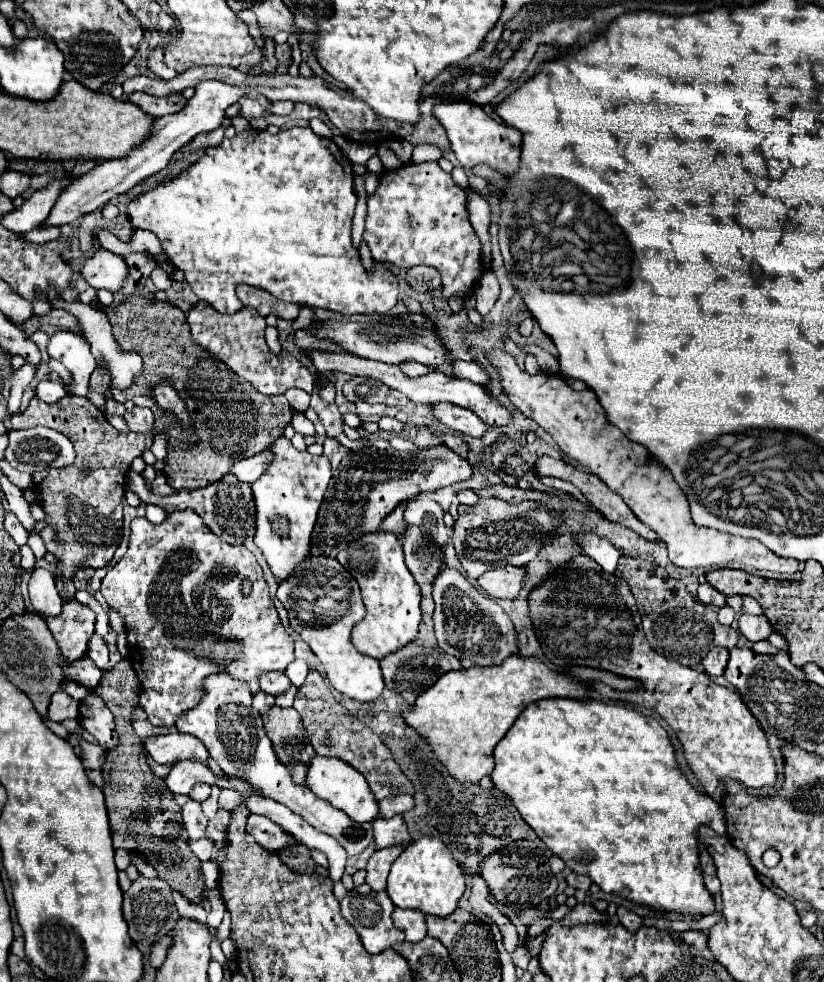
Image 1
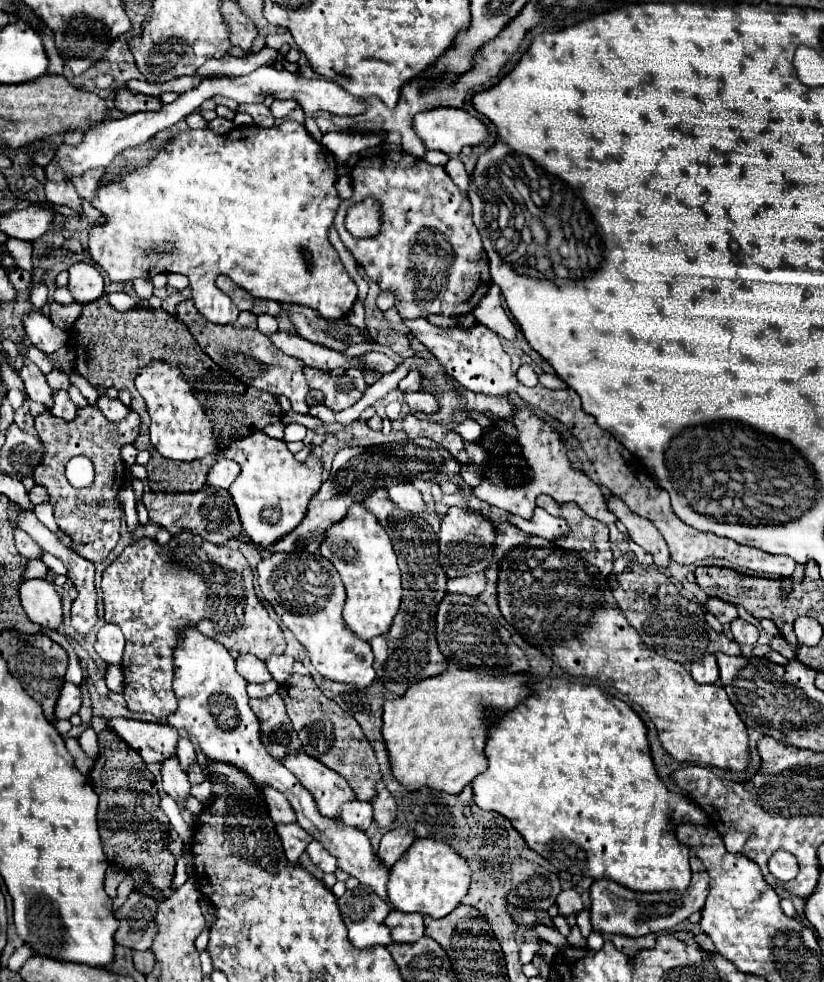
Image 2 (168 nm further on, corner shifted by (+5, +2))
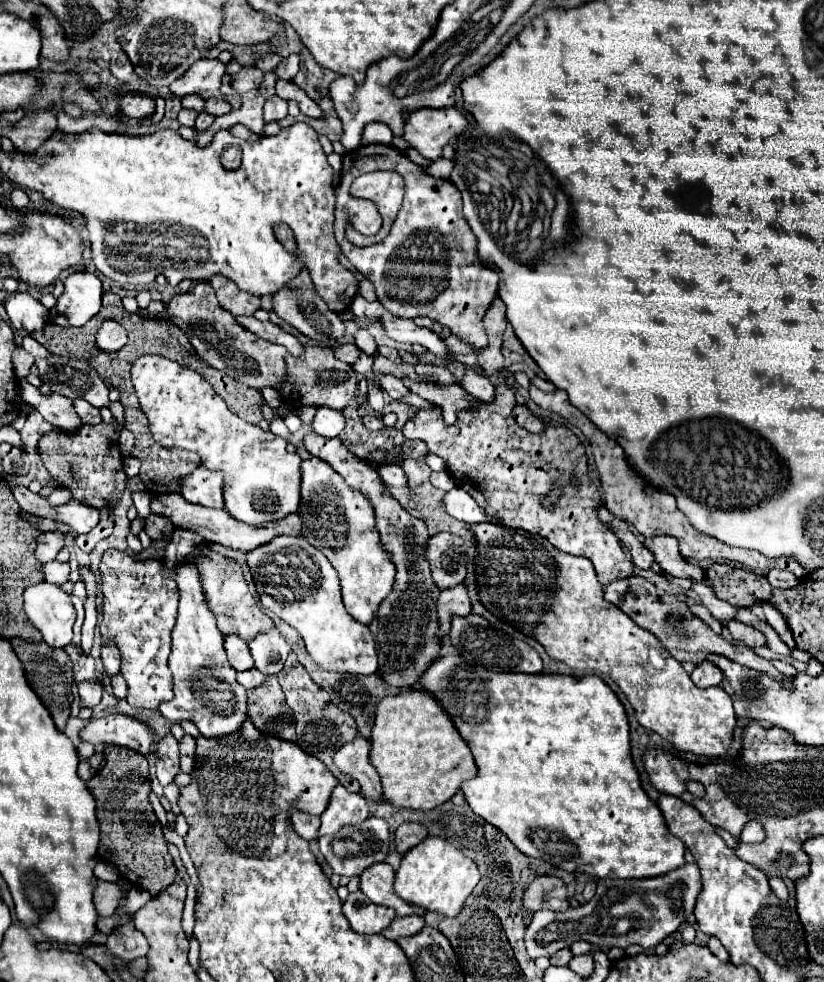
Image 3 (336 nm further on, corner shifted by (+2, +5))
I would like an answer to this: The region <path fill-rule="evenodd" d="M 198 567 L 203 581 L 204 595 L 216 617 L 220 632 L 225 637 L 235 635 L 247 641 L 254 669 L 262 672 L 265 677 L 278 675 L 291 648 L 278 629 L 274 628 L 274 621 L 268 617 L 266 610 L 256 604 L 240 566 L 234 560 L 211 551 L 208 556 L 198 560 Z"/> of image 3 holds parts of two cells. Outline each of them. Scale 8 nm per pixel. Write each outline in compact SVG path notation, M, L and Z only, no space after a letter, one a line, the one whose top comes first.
M211 551L208 556L198 560L198 567L203 581L204 595L223 636L235 635L248 641L256 636L257 632L266 632L275 627L266 610L256 604L242 570L234 560Z
M272 628L266 632L257 632L256 636L247 641L253 668L265 677L278 675L291 652L290 646L282 637L278 629Z

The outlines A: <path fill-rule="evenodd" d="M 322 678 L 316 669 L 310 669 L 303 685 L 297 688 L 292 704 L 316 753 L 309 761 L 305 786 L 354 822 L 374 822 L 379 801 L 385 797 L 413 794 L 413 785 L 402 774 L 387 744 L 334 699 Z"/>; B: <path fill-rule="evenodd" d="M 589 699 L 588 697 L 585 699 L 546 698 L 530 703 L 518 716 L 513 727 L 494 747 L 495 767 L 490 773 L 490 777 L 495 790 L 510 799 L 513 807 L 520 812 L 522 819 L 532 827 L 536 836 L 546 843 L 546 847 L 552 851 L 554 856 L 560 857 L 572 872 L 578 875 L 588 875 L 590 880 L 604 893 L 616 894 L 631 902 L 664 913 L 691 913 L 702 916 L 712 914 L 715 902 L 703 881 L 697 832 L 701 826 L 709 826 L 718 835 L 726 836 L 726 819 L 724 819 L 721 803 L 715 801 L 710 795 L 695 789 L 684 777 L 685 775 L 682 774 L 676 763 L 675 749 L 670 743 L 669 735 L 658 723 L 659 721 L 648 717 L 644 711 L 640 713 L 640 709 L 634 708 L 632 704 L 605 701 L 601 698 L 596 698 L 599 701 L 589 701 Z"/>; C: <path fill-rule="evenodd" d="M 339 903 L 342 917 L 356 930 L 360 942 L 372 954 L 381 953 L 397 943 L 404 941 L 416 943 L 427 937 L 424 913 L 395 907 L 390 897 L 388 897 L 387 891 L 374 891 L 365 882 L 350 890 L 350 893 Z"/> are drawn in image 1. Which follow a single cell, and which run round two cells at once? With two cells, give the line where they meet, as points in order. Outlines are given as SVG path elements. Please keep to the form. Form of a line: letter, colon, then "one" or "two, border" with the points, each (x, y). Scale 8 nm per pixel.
A: two, border (316, 755), (334, 757), (355, 768), (363, 776), (370, 791), (378, 801)
B: one
C: two, border (395, 907), (390, 918), (393, 924), (403, 933), (405, 940)

